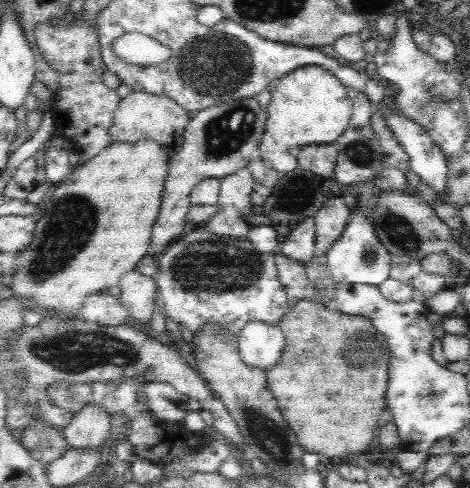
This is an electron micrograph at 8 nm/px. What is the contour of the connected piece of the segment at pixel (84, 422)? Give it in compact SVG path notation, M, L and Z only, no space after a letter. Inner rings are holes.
M94 403L75 412L74 419L65 425L64 436L73 447L99 447L109 437L112 420L103 407Z

